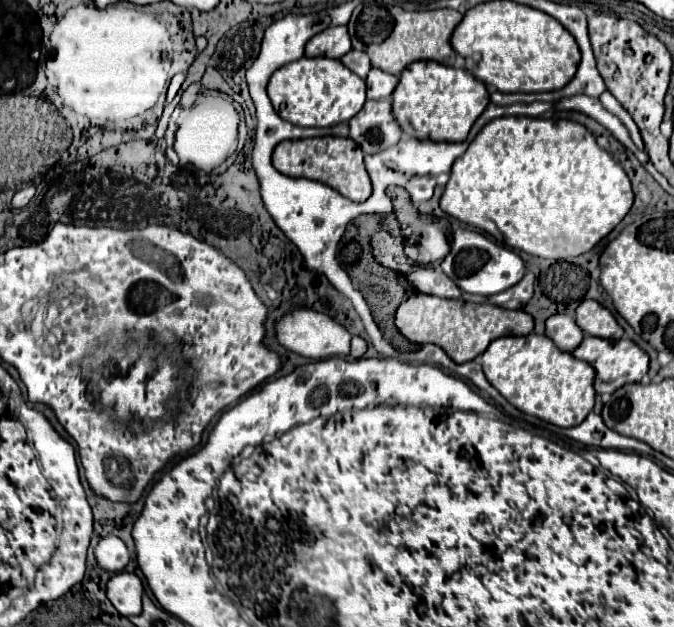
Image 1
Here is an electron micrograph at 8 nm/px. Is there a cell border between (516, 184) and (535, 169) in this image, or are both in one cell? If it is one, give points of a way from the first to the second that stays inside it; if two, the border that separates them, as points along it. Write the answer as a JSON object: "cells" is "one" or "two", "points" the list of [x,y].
{"cells":"one","points":[[531,178]]}

